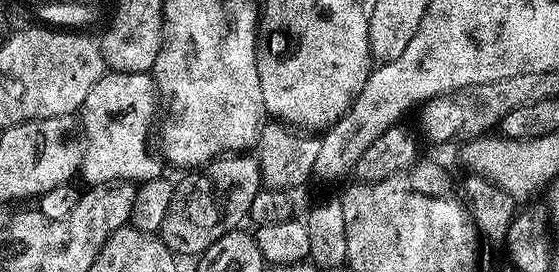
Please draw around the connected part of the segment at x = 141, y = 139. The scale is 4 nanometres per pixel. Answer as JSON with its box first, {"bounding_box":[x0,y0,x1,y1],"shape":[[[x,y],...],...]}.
{"bounding_box":[79,71,162,184],"shape":[[[109,71],[95,85],[95,89],[87,93],[79,118],[87,144],[80,169],[86,184],[162,178],[162,160],[157,160],[149,148],[149,134],[152,131],[154,134],[159,119],[159,92],[152,74]]]}

